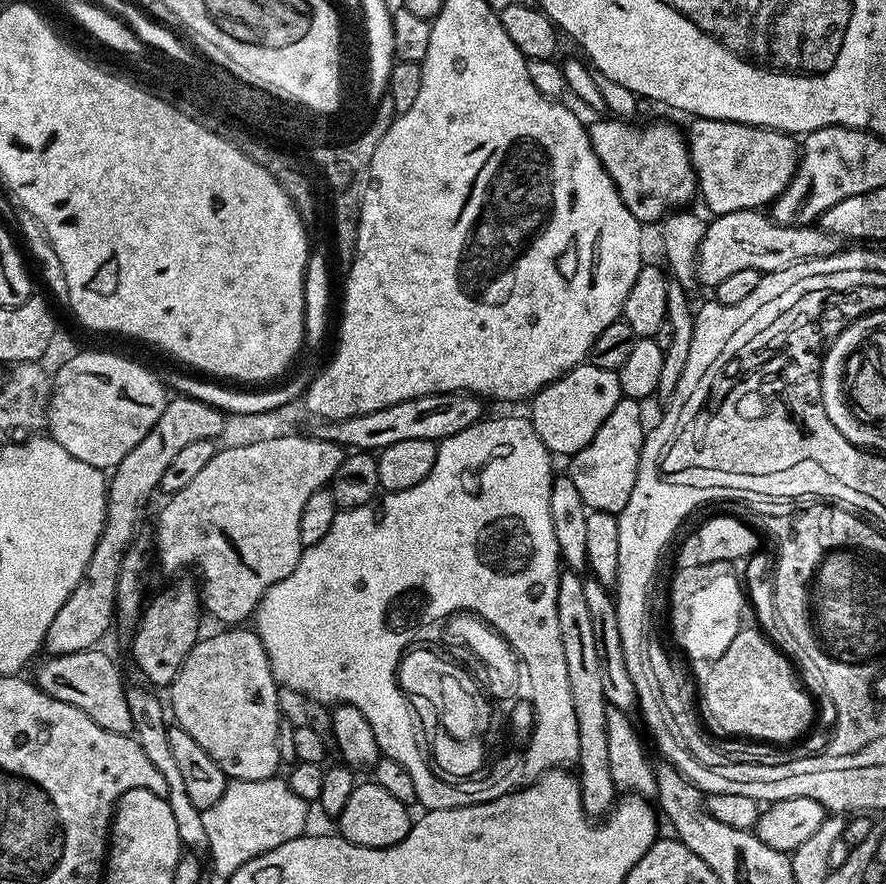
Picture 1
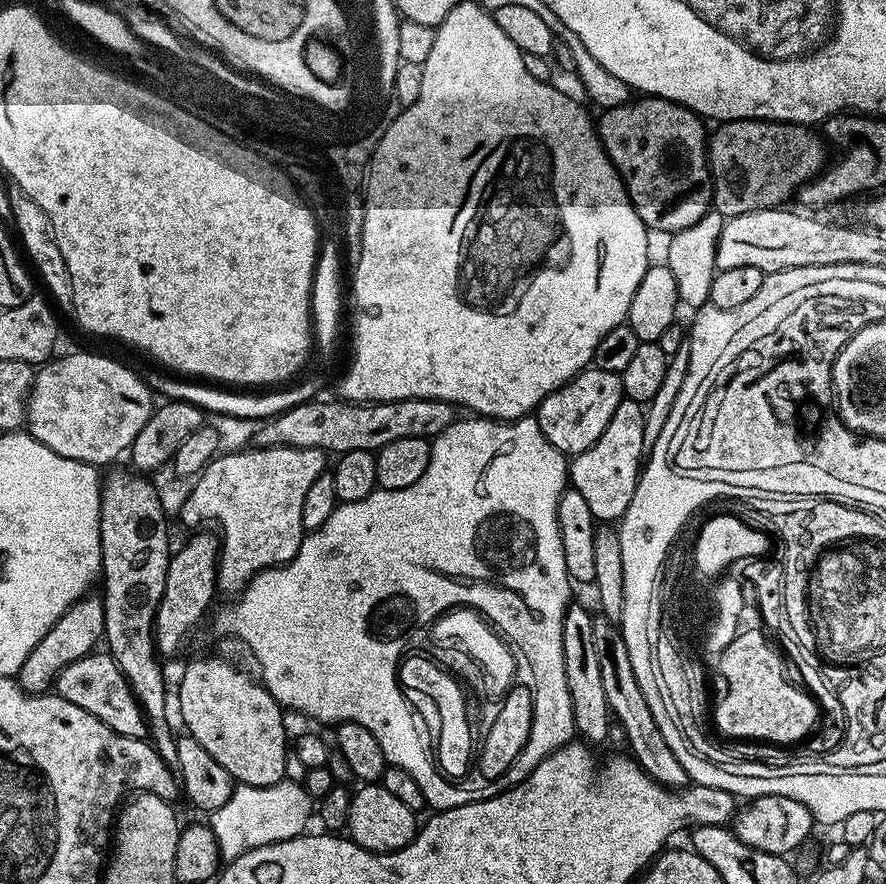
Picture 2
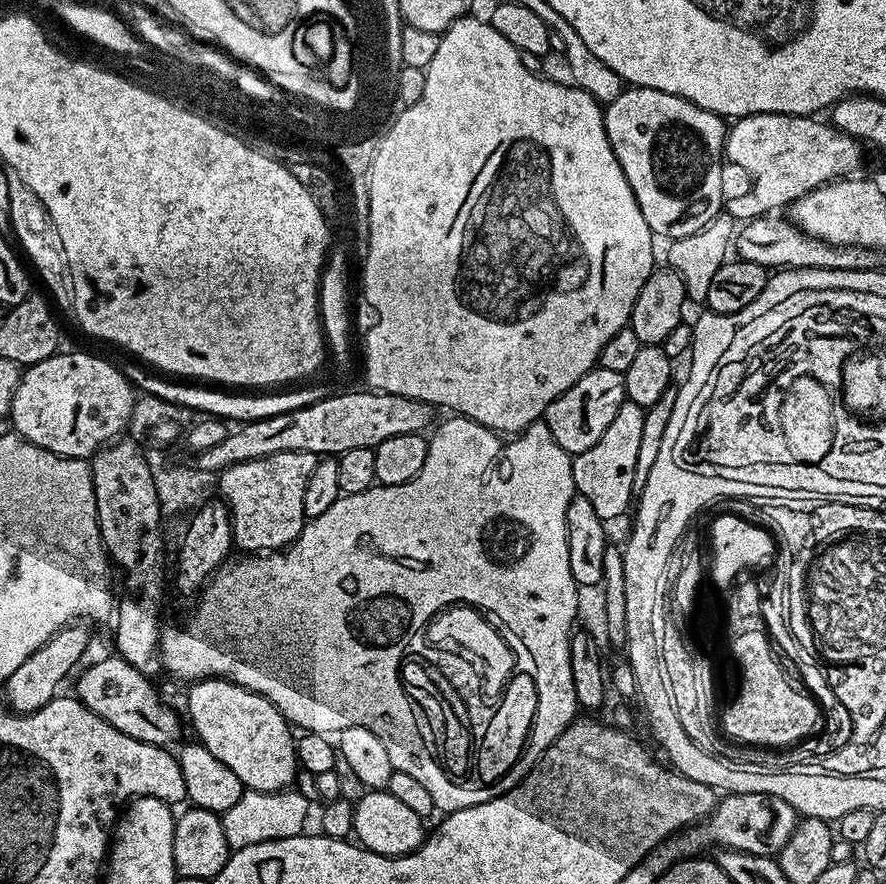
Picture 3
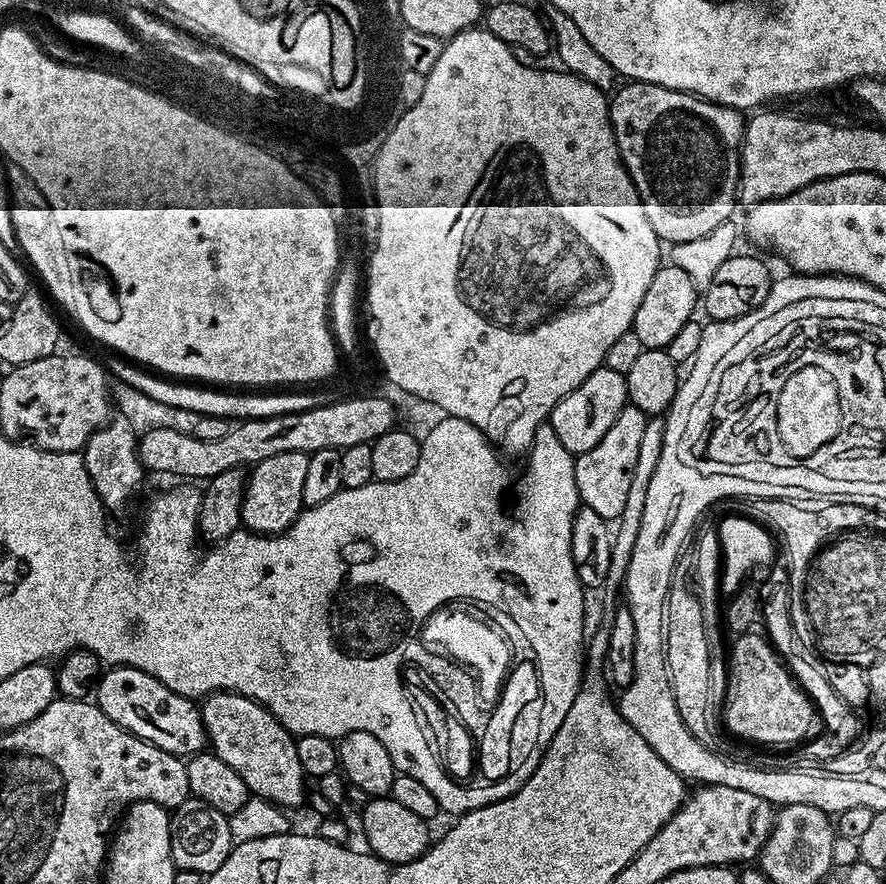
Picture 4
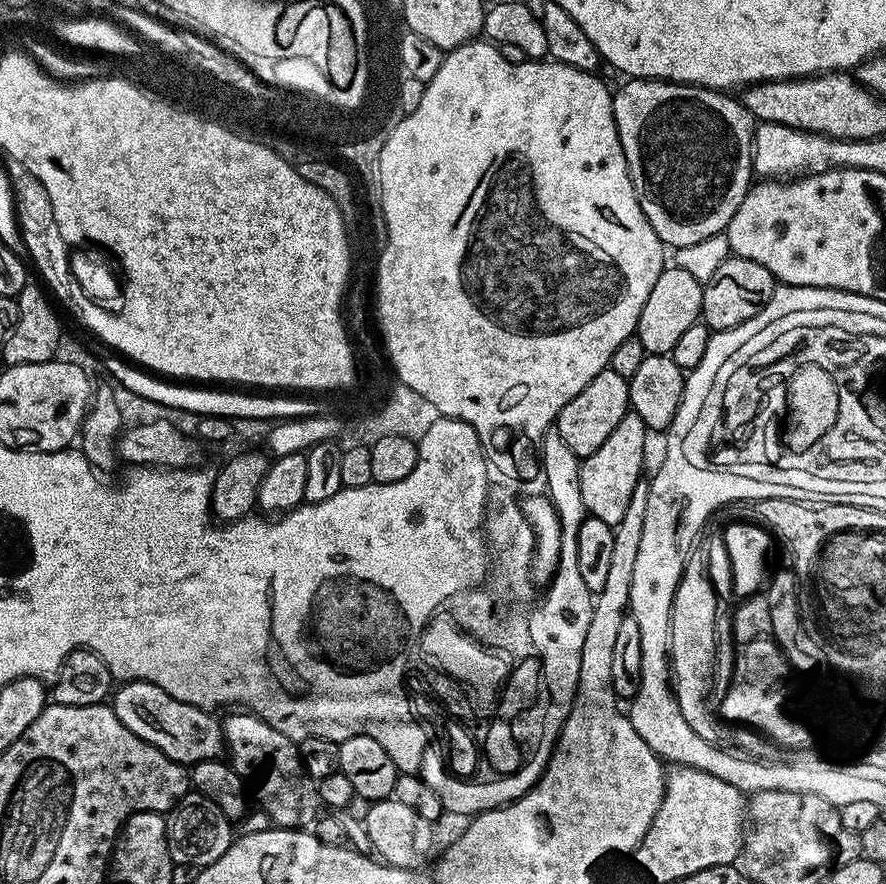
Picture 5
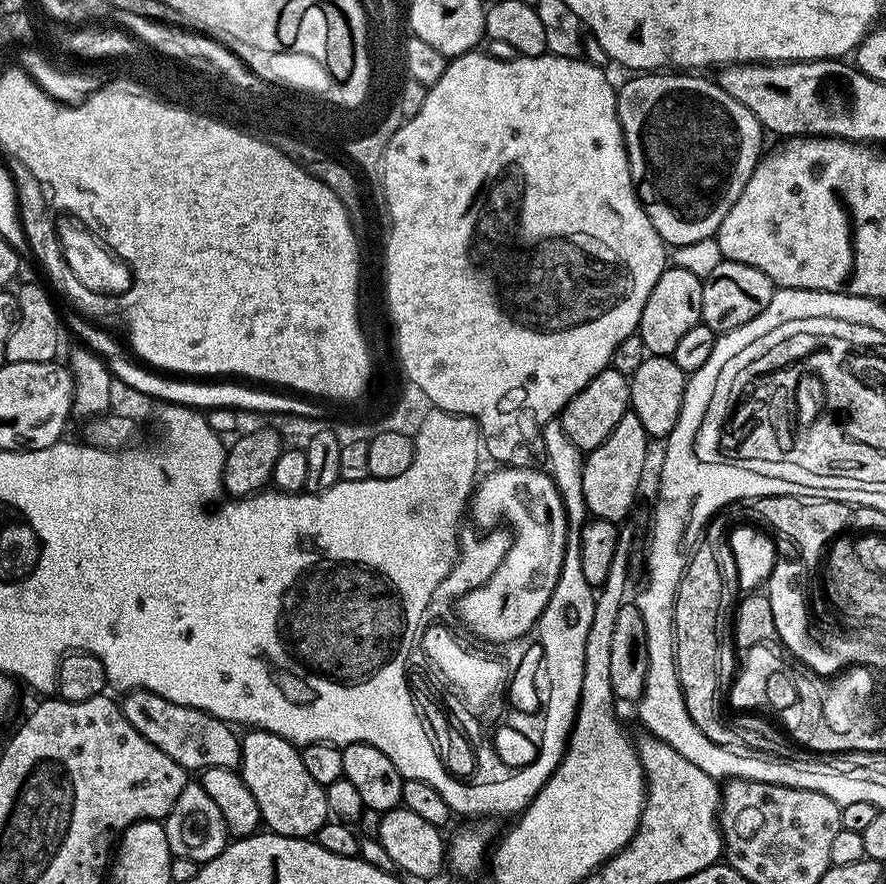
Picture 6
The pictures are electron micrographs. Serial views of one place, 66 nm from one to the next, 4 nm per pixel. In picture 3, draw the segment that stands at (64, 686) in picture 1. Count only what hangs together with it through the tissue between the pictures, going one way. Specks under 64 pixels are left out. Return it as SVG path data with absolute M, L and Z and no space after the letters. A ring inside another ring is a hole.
M119 654L111 655L90 665L80 677L75 677L75 699L98 714L98 718L110 722L110 726L122 730L122 734L130 734L130 738L138 738L147 744L172 746L180 736L180 720L175 710L164 704L149 677L130 666L130 662L126 662Z

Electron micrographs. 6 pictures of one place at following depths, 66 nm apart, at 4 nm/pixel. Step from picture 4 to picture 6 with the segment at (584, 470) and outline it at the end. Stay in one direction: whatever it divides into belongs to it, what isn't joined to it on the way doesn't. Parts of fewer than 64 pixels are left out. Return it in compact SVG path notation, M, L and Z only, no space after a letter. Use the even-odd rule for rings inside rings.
M628 411L622 414L618 426L594 451L584 456L582 478L578 481L578 491L584 499L585 509L597 520L608 520L619 525L632 512L636 504L636 495L640 492L640 479L644 476L644 467L648 464L648 431L642 426L638 414Z

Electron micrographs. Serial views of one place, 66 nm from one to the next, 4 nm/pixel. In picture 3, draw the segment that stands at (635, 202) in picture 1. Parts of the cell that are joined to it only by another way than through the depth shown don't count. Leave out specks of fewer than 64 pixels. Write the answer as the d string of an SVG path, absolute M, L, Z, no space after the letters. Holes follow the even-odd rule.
M628 86L618 94L618 98L607 101L604 125L606 138L610 138L610 146L626 174L626 182L630 182L634 198L642 210L642 218L646 218L653 237L665 236L665 241L671 242L698 234L698 230L705 228L715 216L725 211L724 144L728 141L729 130L725 117L702 110L702 106L678 94Z

